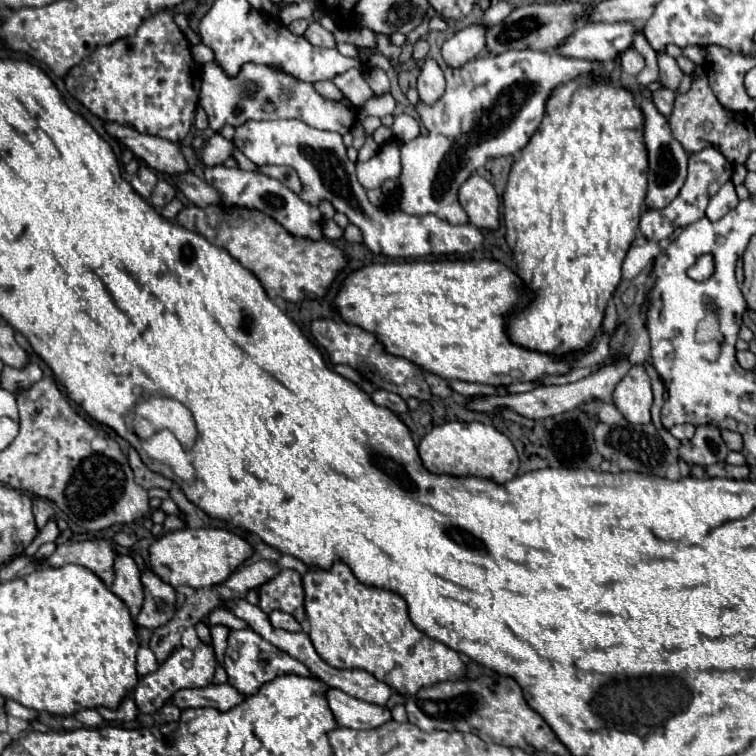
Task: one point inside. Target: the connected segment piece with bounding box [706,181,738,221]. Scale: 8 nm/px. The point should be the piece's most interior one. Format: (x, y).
(725, 200)

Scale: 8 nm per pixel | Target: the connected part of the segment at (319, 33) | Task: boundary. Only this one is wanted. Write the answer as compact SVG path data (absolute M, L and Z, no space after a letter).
M310 23L308 29L306 29L306 33L304 33L304 37L306 37L312 45L318 45L318 47L334 47L334 45L336 45L332 33L326 31L326 29L322 29L318 23Z

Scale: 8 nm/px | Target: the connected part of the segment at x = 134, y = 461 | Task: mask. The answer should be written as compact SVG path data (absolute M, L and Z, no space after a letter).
M130 447L130 451L128 451L128 461L130 461L130 467L132 467L132 471L134 471L136 483L140 483L144 489L150 489L150 487L170 489L170 487L172 487L172 481L170 481L170 479L166 479L166 477L160 475L160 473L150 471L150 469L142 463L142 459L140 459L140 455L136 453L134 447Z

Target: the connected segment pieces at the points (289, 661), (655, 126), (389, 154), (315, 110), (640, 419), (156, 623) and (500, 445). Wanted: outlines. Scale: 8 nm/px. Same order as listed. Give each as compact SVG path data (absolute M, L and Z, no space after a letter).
M232 629L230 631L228 649L226 649L226 657L224 657L224 669L228 673L228 683L242 695L254 695L260 689L260 685L264 685L266 681L270 681L278 675L284 675L284 673L294 673L294 675L304 675L304 677L310 675L310 671L304 663L300 663L294 657L290 657L288 653L280 651L272 643L264 641L252 629L242 629L242 631Z
M644 89L640 95L640 109L644 113L644 145L648 149L648 193L646 193L646 207L648 209L662 209L666 207L680 191L686 181L686 163L688 153L684 147L672 137L668 121L660 115L654 103L648 99L650 91Z
M394 141L382 145L372 159L356 163L356 171L364 189L380 189L386 179L400 175L400 145Z
M214 61L206 63L203 66L198 104L206 111L212 131L220 131L224 125L240 127L248 119L300 119L310 127L344 135L352 129L358 117L358 109L346 97L328 101L314 89L312 83L304 83L280 69L256 63L246 63L236 77L228 77Z
M632 365L632 369L616 385L614 405L628 423L634 425L650 423L652 389L650 389L650 377L646 375L642 365Z
M148 565L142 571L142 585L146 599L136 623L148 629L162 627L176 611L176 591L172 585L164 583Z
M446 423L434 427L418 445L422 465L434 475L484 477L498 485L510 481L518 471L518 455L506 435L484 423Z

